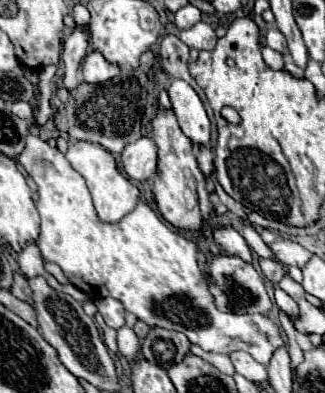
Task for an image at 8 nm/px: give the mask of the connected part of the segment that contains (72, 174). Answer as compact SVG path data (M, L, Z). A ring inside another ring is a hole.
M27 136L25 150L17 156L17 162L25 168L31 180L37 184L39 202L37 210L41 214L41 234L39 234L39 250L47 262L55 262L61 266L65 276L75 278L75 274L85 280L93 288L107 288L111 298L123 302L125 310L135 314L139 320L147 322L149 328L165 328L183 332L191 344L207 352L217 354L231 354L233 350L249 352L257 362L263 366L269 364L273 350L283 346L279 328L261 314L235 314L235 312L221 312L215 306L215 298L209 292L211 278L199 266L199 248L193 240L187 240L183 234L171 230L167 224L159 220L159 216L147 206L137 204L125 218L115 224L105 224L97 218L97 212L91 204L91 194L83 182L83 176L77 174L67 158L57 150L43 142L39 136Z

